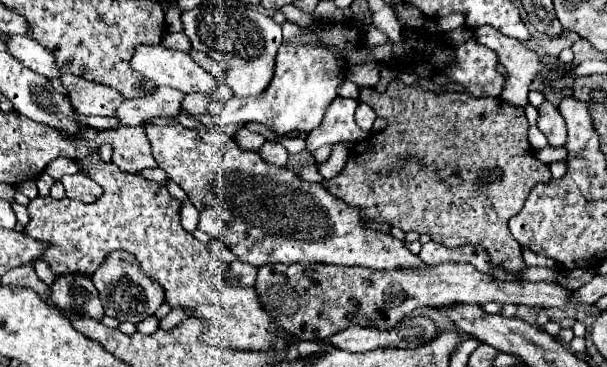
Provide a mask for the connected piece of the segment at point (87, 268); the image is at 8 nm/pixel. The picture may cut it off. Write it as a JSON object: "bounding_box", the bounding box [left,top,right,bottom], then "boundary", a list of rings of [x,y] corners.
{"bounding_box":[24,151,298,351],"boundary":[[[92,151],[86,159],[82,157],[80,161],[74,163],[78,167],[90,167],[90,179],[104,189],[98,201],[86,205],[72,199],[36,197],[26,205],[30,221],[24,227],[24,235],[36,241],[44,241],[48,245],[48,249],[42,253],[40,259],[44,259],[50,265],[54,275],[80,273],[92,277],[98,265],[104,263],[108,253],[126,251],[138,259],[140,269],[150,279],[160,283],[160,287],[164,289],[164,303],[168,303],[170,309],[186,309],[192,313],[190,317],[196,317],[206,323],[206,329],[200,335],[200,341],[204,341],[206,345],[216,345],[220,349],[234,349],[234,351],[272,351],[274,349],[272,339],[284,339],[286,345],[298,341],[290,337],[288,331],[282,331],[276,325],[276,321],[272,321],[272,315],[268,315],[262,309],[254,287],[230,285],[228,281],[230,265],[224,263],[220,257],[216,257],[216,253],[212,253],[206,243],[200,243],[198,239],[194,239],[192,233],[184,231],[184,227],[180,225],[182,203],[174,199],[162,183],[148,181],[138,173],[124,173],[116,169],[116,165],[102,161],[98,151]]]}

